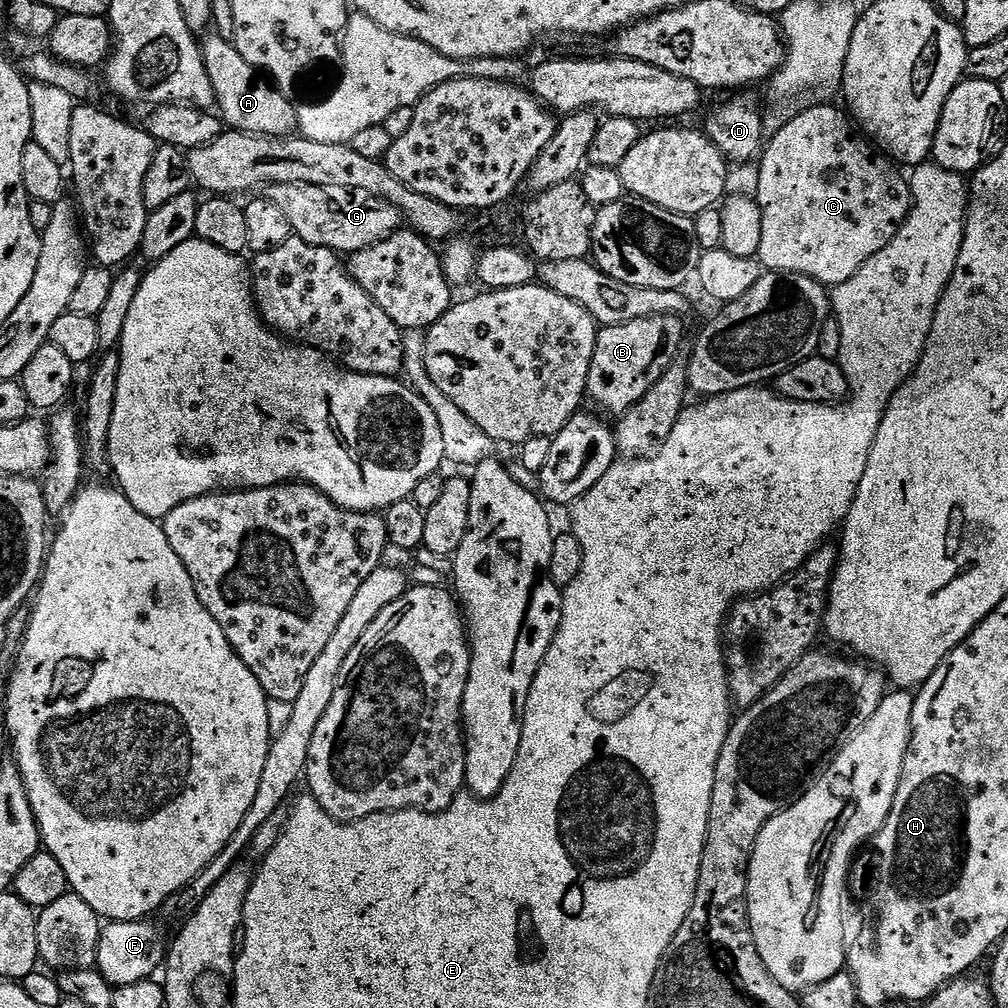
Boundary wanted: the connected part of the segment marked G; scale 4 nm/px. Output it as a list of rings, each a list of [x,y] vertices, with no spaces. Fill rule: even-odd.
[[[306,182],[269,184],[263,189],[263,199],[274,202],[286,214],[292,235],[299,240],[322,246],[337,254],[366,250],[390,234],[401,231],[402,217],[389,200],[379,200],[366,190],[350,190],[346,186],[306,186]]]

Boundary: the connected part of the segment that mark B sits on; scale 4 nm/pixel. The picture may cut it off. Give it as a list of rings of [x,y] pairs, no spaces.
[[[651,316],[609,328],[601,327],[596,334],[594,358],[590,362],[587,399],[593,400],[601,413],[609,412],[604,413],[609,417],[623,416],[679,357],[676,355],[684,340],[684,322],[678,316]]]

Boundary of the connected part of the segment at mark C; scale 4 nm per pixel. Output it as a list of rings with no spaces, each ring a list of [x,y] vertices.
[[[828,102],[817,103],[815,106],[805,107],[797,111],[790,120],[786,121],[780,130],[765,143],[764,151],[758,161],[760,168],[758,190],[755,194],[755,202],[761,208],[762,214],[762,242],[758,255],[761,265],[769,272],[789,272],[790,274],[802,274],[806,278],[814,278],[819,284],[835,286],[846,282],[846,278],[854,278],[858,270],[878,250],[882,250],[898,234],[898,230],[904,225],[908,217],[908,211],[912,209],[912,192],[908,189],[908,180],[899,167],[893,161],[885,158],[857,129],[850,119],[847,111],[839,112],[831,108]]]

